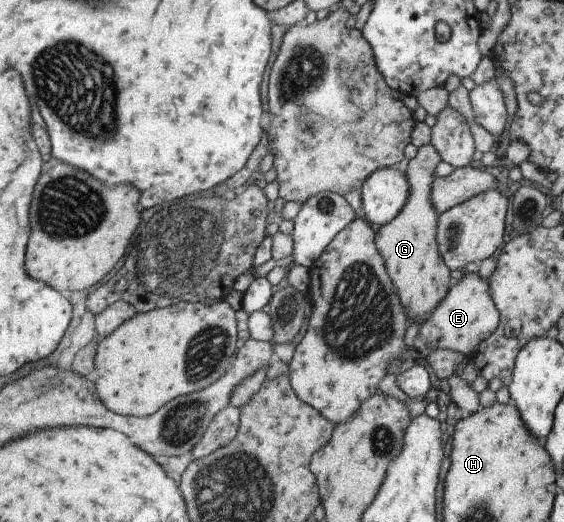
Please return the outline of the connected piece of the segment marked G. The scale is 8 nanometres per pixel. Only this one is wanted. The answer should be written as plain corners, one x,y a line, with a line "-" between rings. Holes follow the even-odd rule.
434,144
424,145
410,159
406,175
410,179
410,199
402,213
394,221
380,226
377,231
378,249
384,257
386,269
393,279
396,293
406,309
411,321
416,321
421,328
426,319
436,311
436,307
450,293
450,267
440,255
438,247
438,219
441,213
432,203
432,185
436,181
436,169
443,161
441,152
-
429,314
429,316
428,316

